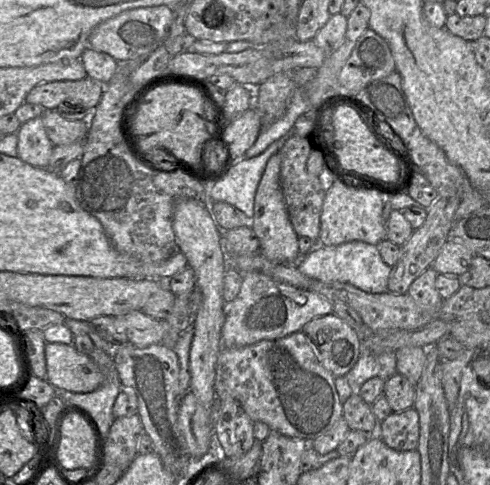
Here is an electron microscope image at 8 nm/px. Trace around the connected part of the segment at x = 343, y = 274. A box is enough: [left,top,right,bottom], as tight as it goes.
[297,241,391,294]

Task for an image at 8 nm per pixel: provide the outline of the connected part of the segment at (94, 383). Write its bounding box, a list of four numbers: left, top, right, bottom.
[45,344,105,393]

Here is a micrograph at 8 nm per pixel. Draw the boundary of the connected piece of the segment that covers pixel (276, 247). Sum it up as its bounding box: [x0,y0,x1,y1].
[244,153,298,263]

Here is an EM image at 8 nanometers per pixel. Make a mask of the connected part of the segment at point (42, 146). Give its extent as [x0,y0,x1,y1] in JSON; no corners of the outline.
[17,116,54,168]

